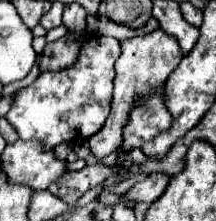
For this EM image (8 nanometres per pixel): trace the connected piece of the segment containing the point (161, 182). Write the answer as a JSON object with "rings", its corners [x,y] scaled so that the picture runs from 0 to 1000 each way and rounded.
{"rings":[[[699,787],[699,796],[681,796],[671,814],[634,824],[634,833],[579,878],[579,896],[588,896],[588,905],[625,905],[625,914],[708,923],[708,914],[755,878],[755,860],[773,851],[782,814],[792,814],[792,805],[782,805],[773,787]]]}

